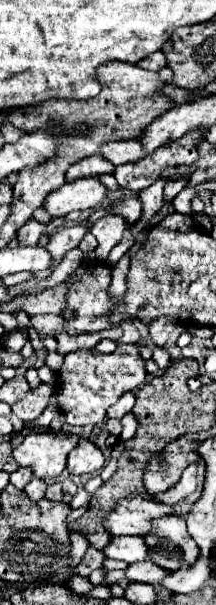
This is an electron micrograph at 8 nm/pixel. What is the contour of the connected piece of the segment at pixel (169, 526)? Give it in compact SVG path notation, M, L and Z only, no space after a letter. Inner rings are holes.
M178 515L154 519L144 539L150 549L148 559L166 571L176 571L182 563L194 563L200 557L196 541L186 531L186 521Z

